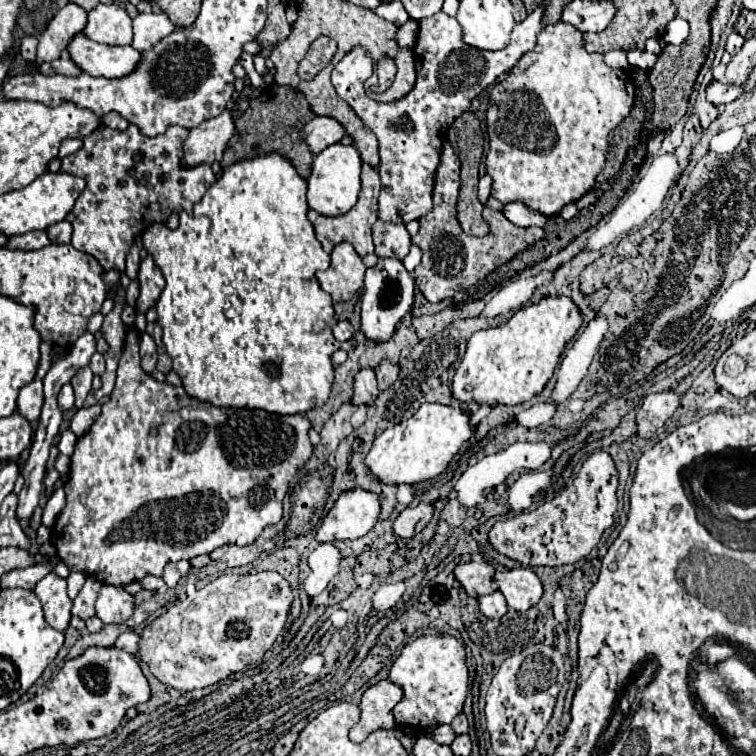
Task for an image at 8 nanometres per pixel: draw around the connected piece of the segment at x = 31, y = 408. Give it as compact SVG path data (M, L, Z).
M32 380L20 390L18 396L18 414L22 414L26 420L34 422L40 416L44 396L42 396L42 380Z

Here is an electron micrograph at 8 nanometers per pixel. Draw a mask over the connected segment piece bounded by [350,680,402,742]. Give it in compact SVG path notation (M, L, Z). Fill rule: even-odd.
M380 680L370 686L360 702L360 722L350 730L352 742L362 742L374 730L386 728L394 730L394 716L392 708L402 700L402 688L392 684L390 680Z

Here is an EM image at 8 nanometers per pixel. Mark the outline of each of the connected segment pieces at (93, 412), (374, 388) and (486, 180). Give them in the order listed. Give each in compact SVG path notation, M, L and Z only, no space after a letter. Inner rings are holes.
M94 404L94 406L90 406L90 408L80 408L80 410L74 414L74 418L72 418L70 430L72 430L76 436L84 436L98 416L100 416L100 406L98 406L98 404Z
M370 368L360 370L356 380L354 380L354 398L352 398L352 402L356 406L360 406L360 404L370 406L378 398L378 394L380 394L380 390L378 390L378 384L376 384L374 370L370 370Z
M484 174L484 176L480 178L480 182L478 182L478 200L480 200L482 204L486 204L486 200L488 200L488 196L490 196L490 188L492 188L492 178L490 178L488 174Z

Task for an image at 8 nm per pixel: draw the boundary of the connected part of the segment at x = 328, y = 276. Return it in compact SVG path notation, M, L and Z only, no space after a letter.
M348 242L336 244L330 258L330 266L316 272L316 278L334 302L346 302L362 288L366 266Z

